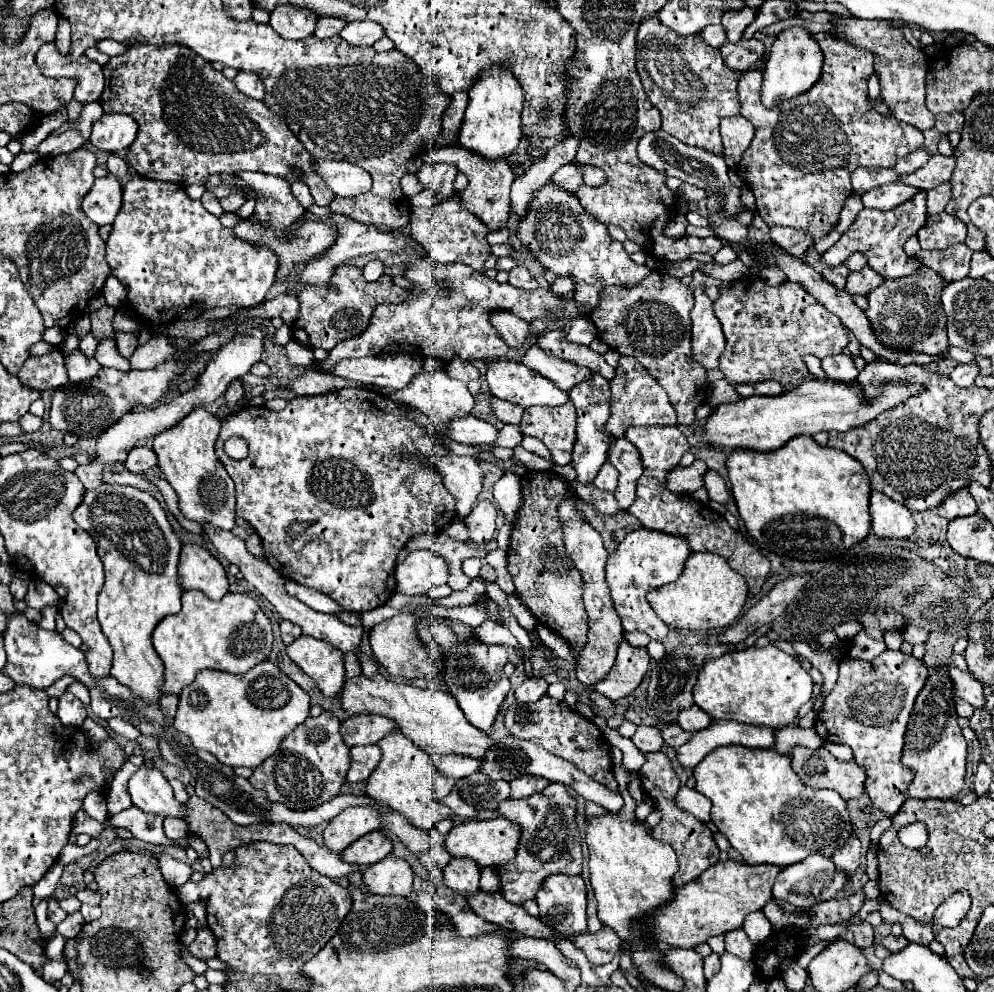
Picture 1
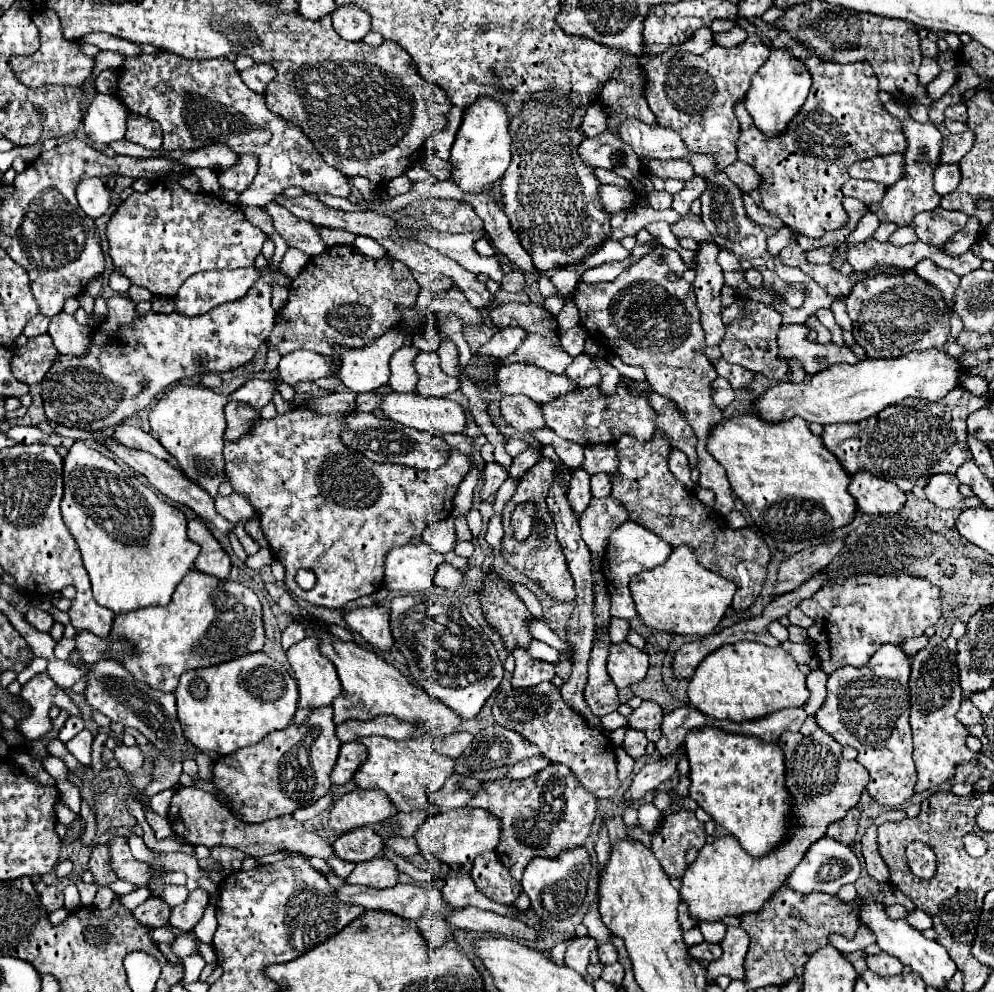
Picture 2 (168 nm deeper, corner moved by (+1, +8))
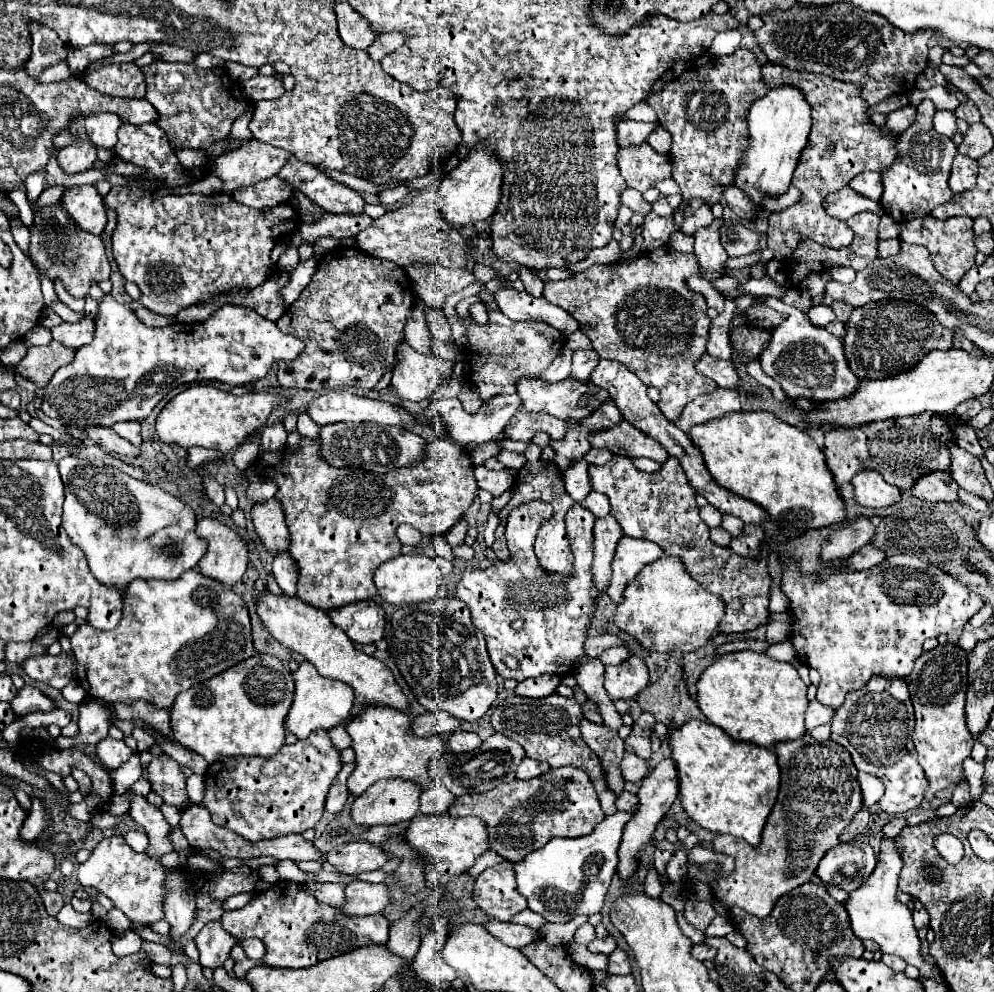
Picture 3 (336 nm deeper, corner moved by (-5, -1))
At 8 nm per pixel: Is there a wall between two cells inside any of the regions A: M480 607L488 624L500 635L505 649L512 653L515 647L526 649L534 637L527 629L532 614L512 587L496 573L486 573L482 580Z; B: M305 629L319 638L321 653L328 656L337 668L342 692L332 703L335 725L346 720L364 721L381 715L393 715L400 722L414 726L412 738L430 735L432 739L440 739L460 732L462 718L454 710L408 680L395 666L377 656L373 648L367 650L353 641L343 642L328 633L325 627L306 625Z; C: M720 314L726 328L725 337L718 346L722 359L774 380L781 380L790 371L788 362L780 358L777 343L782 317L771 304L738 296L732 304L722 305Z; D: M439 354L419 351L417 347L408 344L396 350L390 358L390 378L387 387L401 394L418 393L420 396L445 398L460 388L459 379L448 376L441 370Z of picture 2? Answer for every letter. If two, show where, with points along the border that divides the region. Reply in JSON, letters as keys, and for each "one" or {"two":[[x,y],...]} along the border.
{"A":"one","B":"one","C":"one","D":{"two":[[420,351],[412,360],[412,367],[418,377],[416,384],[418,392]]}}

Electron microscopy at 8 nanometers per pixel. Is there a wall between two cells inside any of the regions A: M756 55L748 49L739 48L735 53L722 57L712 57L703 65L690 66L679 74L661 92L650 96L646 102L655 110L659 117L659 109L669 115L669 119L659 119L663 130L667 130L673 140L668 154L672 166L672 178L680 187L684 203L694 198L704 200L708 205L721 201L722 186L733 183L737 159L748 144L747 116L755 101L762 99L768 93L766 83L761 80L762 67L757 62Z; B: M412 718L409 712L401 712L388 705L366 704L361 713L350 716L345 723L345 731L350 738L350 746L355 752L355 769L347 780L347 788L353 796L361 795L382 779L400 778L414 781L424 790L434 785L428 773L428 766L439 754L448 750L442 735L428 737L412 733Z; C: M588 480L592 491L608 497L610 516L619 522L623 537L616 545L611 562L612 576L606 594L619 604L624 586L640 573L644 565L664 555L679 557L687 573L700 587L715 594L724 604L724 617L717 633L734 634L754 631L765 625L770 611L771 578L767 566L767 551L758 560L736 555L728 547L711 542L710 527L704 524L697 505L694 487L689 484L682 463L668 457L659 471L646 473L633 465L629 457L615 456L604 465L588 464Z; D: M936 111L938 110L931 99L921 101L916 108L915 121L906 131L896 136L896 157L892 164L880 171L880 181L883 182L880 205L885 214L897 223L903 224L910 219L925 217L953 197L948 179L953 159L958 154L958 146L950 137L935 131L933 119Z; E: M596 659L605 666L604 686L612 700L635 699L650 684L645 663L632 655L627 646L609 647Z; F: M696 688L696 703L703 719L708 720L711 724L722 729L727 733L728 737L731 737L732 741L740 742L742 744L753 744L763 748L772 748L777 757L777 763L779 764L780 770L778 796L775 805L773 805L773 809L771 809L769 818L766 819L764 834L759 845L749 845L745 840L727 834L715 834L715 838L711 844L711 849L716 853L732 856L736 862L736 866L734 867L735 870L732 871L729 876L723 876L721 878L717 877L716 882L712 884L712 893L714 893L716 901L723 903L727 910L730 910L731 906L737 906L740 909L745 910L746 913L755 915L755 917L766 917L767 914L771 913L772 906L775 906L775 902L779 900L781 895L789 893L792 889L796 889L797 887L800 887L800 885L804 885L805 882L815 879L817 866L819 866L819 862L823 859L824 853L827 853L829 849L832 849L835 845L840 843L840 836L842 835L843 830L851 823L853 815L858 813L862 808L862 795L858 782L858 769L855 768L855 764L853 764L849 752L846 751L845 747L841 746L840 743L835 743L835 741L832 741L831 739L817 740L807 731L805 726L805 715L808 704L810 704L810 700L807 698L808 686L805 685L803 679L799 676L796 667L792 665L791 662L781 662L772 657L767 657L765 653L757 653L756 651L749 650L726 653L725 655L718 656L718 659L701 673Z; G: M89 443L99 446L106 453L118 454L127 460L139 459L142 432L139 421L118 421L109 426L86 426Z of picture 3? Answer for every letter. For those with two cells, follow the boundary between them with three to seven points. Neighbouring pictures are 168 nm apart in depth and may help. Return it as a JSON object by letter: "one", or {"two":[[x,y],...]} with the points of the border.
{"A":"one","B":"one","C":{"two":[[623,534],[637,539],[652,540],[665,554]]},"D":"one","E":{"two":[[631,655],[618,664],[607,664],[605,666]]},"F":{"two":[[808,733],[798,738],[777,742],[773,748]]},"G":{"two":[[112,427],[120,436],[129,440],[138,448]]}}

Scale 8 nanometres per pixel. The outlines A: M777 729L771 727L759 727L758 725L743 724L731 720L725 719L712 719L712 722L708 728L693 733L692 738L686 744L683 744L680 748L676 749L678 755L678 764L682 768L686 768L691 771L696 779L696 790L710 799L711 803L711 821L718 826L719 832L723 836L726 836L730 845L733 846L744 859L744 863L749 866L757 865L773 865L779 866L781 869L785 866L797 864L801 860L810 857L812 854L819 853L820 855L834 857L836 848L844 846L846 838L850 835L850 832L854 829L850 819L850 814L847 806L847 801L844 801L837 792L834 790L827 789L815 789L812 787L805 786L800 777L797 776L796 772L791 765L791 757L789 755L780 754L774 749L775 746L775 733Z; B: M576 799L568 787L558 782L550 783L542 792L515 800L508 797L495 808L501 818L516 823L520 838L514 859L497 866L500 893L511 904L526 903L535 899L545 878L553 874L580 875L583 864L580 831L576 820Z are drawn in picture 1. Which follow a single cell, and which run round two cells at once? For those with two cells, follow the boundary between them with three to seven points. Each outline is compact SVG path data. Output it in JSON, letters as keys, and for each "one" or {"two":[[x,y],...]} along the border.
{"A":{"two":[[773,748],[745,747],[739,744],[722,745],[708,753],[691,771]]},"B":"one"}

